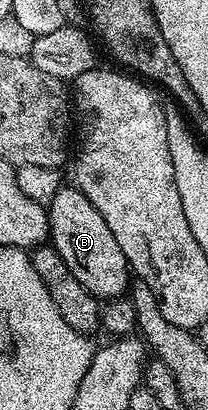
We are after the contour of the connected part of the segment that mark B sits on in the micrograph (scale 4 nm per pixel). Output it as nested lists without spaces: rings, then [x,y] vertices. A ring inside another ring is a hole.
[[[65,184],[48,199],[49,238],[51,245],[63,256],[67,268],[75,275],[75,280],[83,284],[98,300],[122,297],[130,289],[131,271],[129,262],[123,256],[123,248],[111,236],[107,220],[99,216],[99,208],[87,200],[82,190],[76,185]]]

